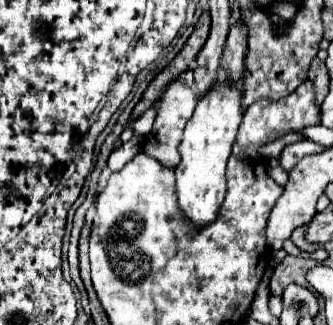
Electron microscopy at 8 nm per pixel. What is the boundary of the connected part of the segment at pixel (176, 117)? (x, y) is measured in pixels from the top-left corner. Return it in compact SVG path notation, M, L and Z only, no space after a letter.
M173 79L165 91L161 93L161 97L155 101L155 109L157 109L157 117L155 117L155 123L153 123L153 129L151 133L147 135L147 139L143 139L143 153L157 159L161 165L173 169L179 165L181 161L181 155L179 155L179 143L181 143L181 137L183 137L183 129L185 129L185 123L191 119L193 111L195 111L195 105L197 105L199 97L191 91L191 87L181 81L181 79Z

